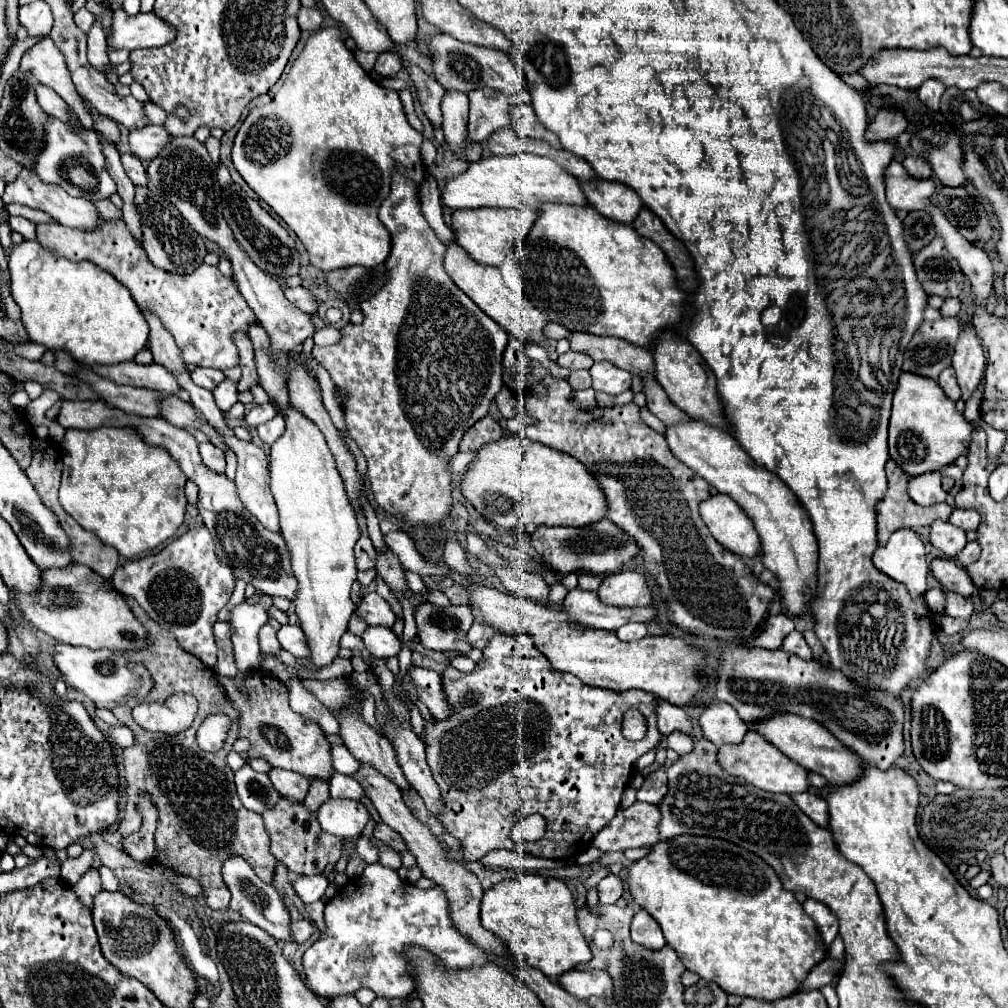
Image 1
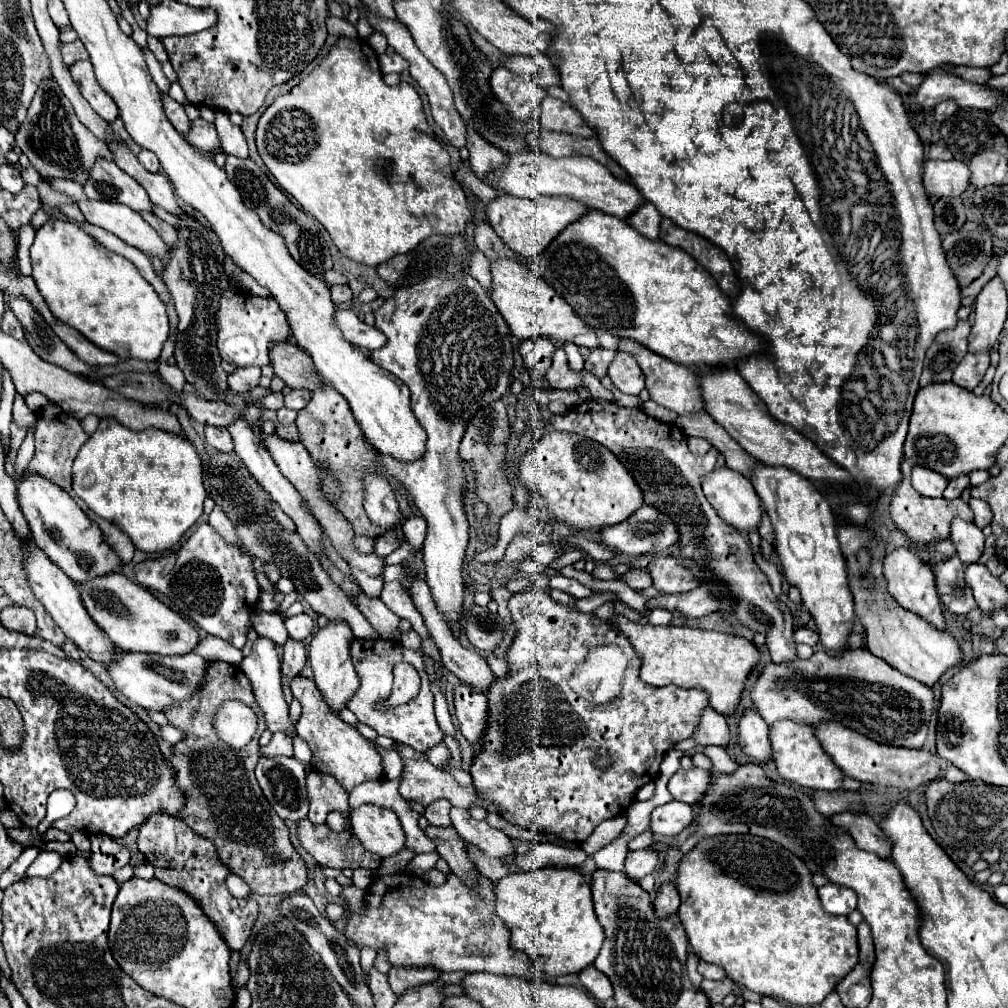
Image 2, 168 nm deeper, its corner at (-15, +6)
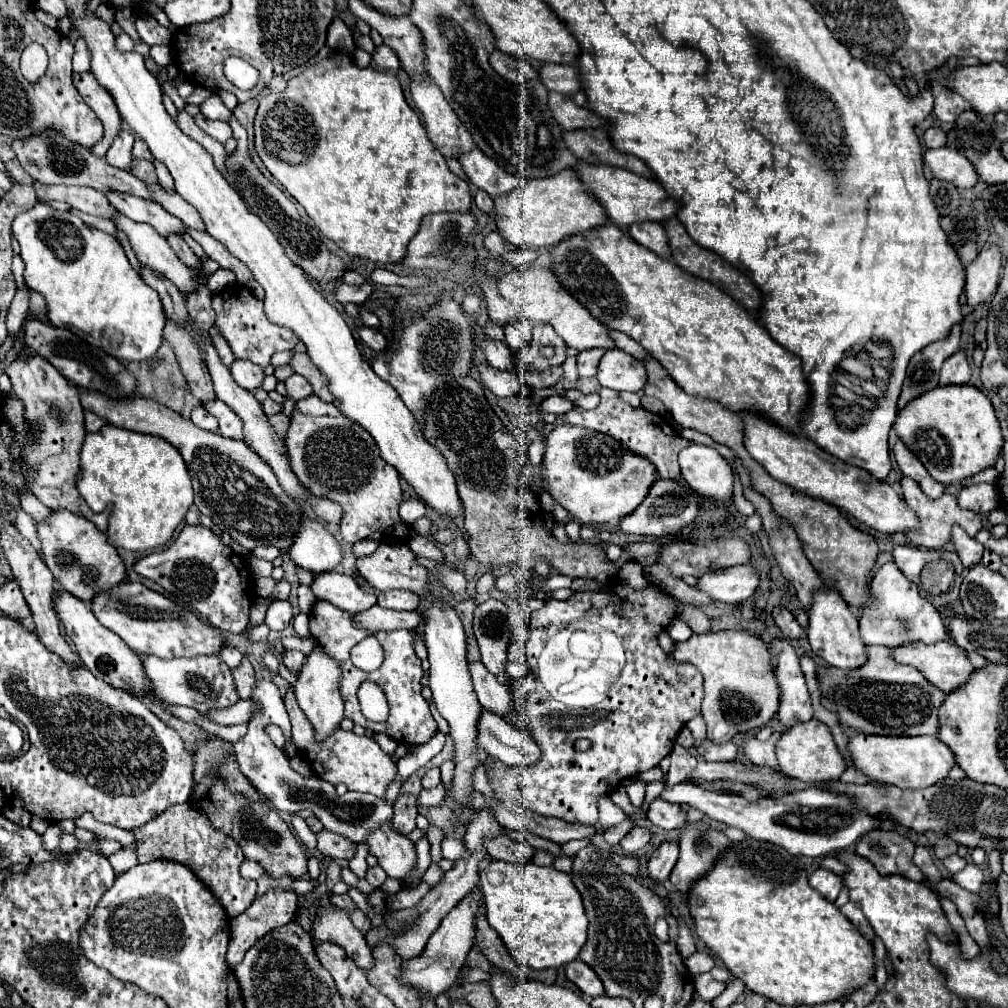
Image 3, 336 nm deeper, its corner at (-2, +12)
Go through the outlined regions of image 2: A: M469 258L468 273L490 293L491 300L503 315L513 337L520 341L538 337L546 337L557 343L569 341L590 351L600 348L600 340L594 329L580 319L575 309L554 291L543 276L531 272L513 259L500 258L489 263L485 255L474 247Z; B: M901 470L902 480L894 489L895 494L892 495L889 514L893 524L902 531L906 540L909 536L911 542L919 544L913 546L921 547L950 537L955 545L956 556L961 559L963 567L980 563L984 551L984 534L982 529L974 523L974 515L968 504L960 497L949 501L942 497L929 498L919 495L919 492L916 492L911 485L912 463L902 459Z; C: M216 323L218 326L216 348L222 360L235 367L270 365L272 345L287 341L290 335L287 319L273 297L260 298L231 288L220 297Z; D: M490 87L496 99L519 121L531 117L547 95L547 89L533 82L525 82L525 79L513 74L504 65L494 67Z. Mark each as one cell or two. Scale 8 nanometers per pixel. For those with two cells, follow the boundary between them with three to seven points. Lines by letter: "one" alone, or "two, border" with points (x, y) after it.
A: two, border (490, 263), (491, 278), (491, 293)
B: two, border (973, 521), (956, 517), (950, 524), (950, 536)
C: one
D: one

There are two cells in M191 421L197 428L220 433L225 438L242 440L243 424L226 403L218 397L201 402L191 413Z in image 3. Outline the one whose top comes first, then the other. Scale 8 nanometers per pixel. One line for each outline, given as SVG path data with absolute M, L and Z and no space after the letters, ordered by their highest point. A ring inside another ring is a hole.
M218 397L210 399L209 402L201 402L203 409L207 414L214 416L219 422L219 433L225 438L242 440L243 424L240 418L236 416L226 403Z
M199 405L191 413L191 421L197 428L207 430L211 433L219 433L219 422L204 411L203 406Z

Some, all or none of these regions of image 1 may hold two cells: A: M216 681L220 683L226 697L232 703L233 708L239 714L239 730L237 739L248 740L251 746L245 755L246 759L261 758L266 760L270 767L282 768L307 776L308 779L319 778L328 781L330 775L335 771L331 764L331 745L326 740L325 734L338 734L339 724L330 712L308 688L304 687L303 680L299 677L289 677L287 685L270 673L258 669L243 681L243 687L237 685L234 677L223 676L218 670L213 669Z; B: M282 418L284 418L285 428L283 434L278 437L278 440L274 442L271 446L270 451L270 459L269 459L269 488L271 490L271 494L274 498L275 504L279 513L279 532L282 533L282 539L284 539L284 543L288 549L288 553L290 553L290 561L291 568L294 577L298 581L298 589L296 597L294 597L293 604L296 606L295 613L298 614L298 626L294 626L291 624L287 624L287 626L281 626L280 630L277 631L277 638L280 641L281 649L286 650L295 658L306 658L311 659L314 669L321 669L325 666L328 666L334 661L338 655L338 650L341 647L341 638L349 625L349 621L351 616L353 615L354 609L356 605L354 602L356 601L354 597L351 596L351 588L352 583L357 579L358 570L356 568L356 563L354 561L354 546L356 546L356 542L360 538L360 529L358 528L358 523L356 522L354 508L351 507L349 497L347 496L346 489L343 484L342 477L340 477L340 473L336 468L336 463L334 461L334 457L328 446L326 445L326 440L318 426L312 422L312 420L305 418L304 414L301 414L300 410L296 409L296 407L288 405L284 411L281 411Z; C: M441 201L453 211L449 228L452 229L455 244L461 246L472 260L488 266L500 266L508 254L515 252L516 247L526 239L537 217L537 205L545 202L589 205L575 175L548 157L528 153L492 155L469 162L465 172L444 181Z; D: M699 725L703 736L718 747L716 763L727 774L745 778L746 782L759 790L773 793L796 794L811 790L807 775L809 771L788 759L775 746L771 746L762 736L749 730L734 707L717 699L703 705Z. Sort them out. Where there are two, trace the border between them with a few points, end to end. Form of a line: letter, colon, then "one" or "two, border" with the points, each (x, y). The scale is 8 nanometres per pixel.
A: two, border (286, 685), (288, 703), (302, 716), (313, 721), (325, 733)
B: two, border (299, 624), (306, 639), (309, 657)
C: two, border (536, 207), (531, 205), (512, 207), (485, 206), (456, 208), (452, 210)
D: two, border (748, 728), (737, 743), (723, 743), (718, 747)

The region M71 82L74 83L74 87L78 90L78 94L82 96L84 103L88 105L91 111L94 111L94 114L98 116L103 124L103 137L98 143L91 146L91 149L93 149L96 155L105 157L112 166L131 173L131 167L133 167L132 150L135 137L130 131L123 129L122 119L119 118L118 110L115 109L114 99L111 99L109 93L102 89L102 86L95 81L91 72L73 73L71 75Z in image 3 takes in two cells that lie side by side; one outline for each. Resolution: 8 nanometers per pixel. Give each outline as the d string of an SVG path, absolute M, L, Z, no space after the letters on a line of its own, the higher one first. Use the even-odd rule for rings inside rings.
M91 72L73 73L71 82L74 83L84 103L91 111L94 111L103 124L103 137L98 143L91 146L91 149L96 155L105 157L114 138L123 129L122 119L119 118L118 110L115 109L114 99L111 99L109 93L95 81Z
M122 129L106 151L105 158L107 162L112 166L121 168L121 170L125 172L131 173L131 167L133 167L132 150L134 142L134 135L132 135L130 131Z

